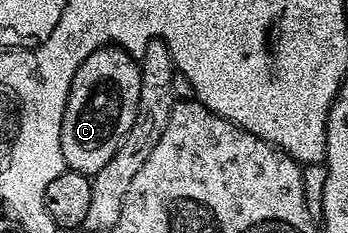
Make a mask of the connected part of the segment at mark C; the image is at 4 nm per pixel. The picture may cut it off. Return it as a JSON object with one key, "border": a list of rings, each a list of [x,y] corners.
{"border":[[[116,46],[96,48],[79,66],[75,78],[71,82],[71,90],[67,98],[67,110],[63,114],[61,127],[61,145],[65,167],[71,172],[82,172],[84,176],[93,177],[107,162],[111,162],[111,154],[119,150],[123,138],[131,130],[135,122],[135,114],[139,106],[139,90],[141,89],[141,65],[129,52]]]}

